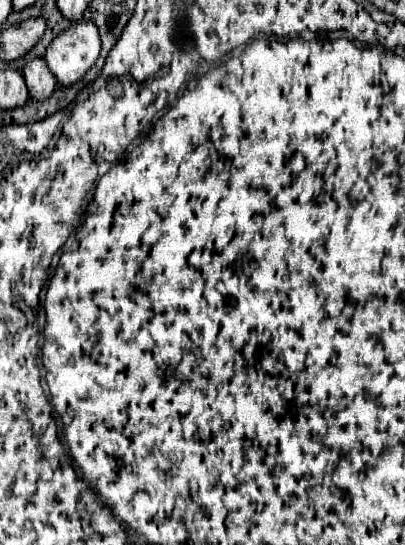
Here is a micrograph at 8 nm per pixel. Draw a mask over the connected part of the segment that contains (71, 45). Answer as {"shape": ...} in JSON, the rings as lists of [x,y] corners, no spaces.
{"shape":[[[81,18],[55,36],[45,52],[47,66],[61,86],[75,84],[93,66],[101,50],[99,30],[89,18]]]}

